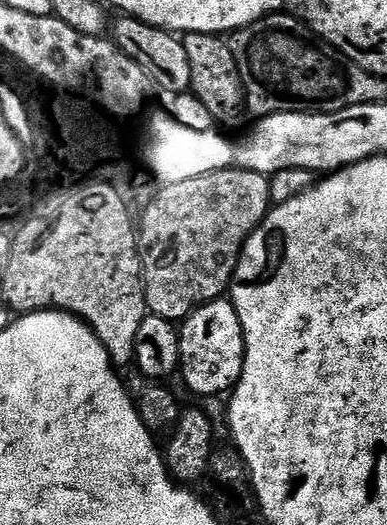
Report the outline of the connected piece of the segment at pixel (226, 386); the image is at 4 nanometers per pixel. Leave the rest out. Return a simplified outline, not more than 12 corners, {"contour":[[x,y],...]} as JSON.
{"contour":[[210,301],[178,326],[178,372],[199,397],[243,374],[235,302]]}

